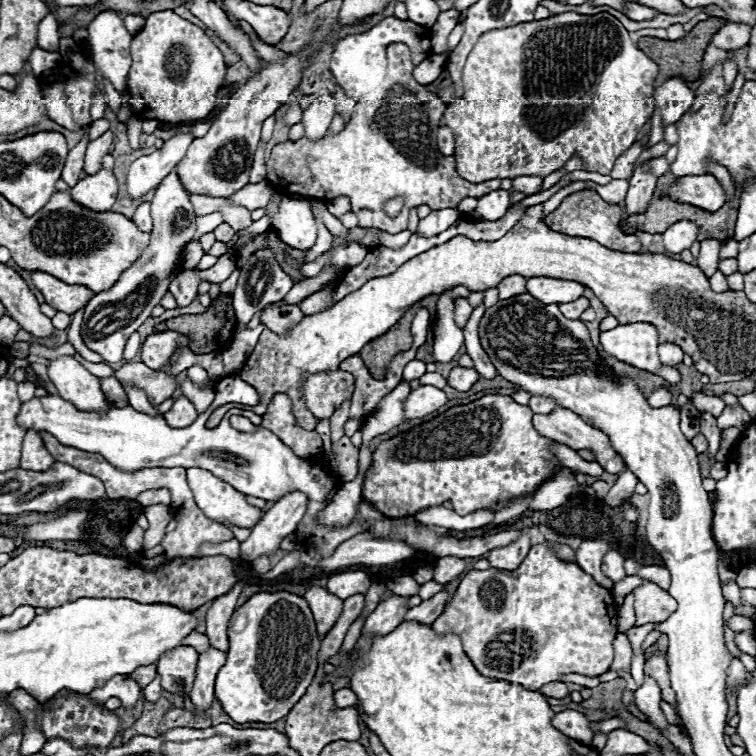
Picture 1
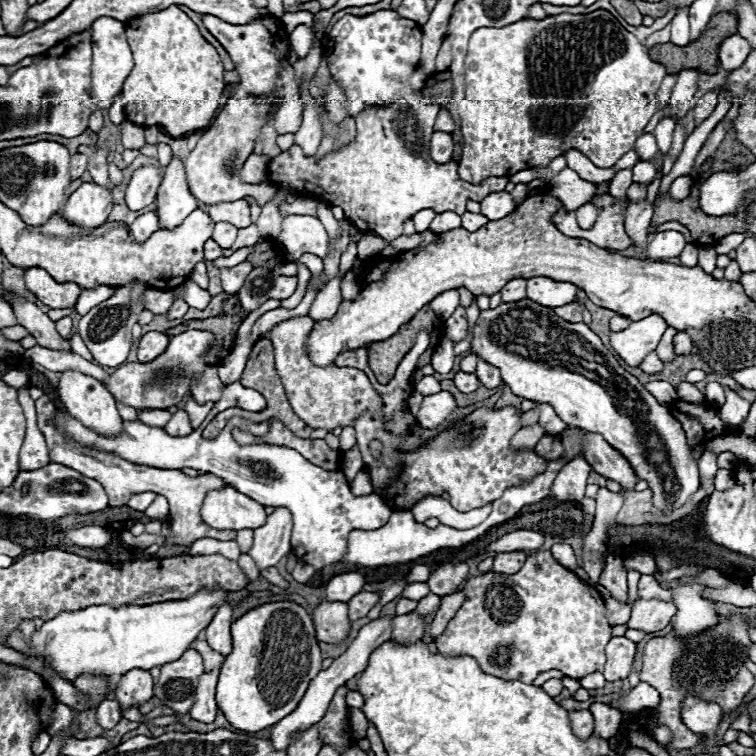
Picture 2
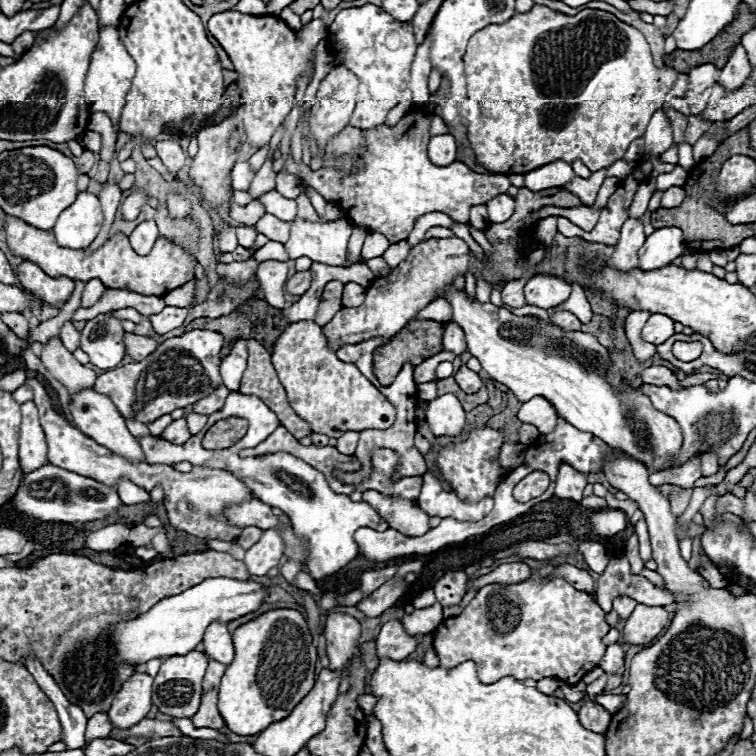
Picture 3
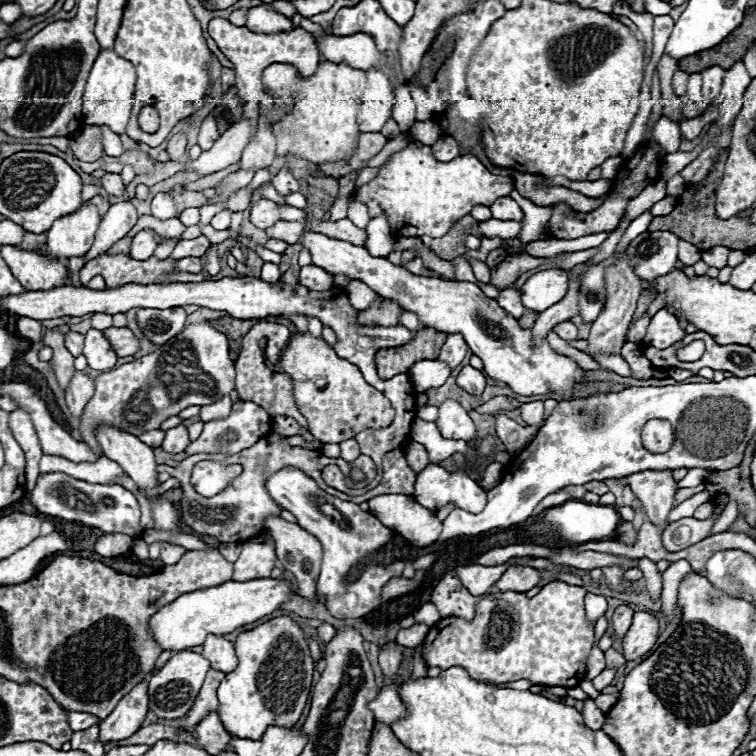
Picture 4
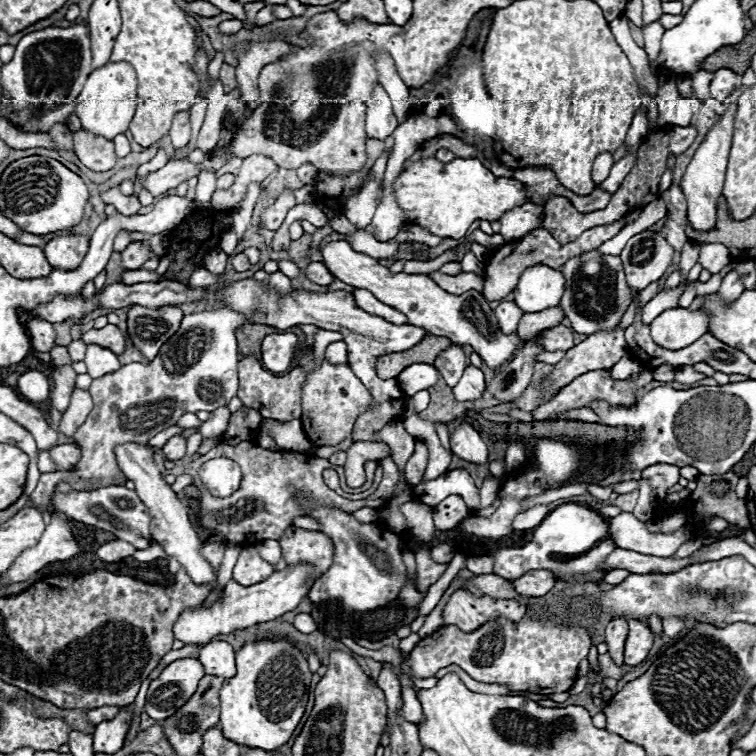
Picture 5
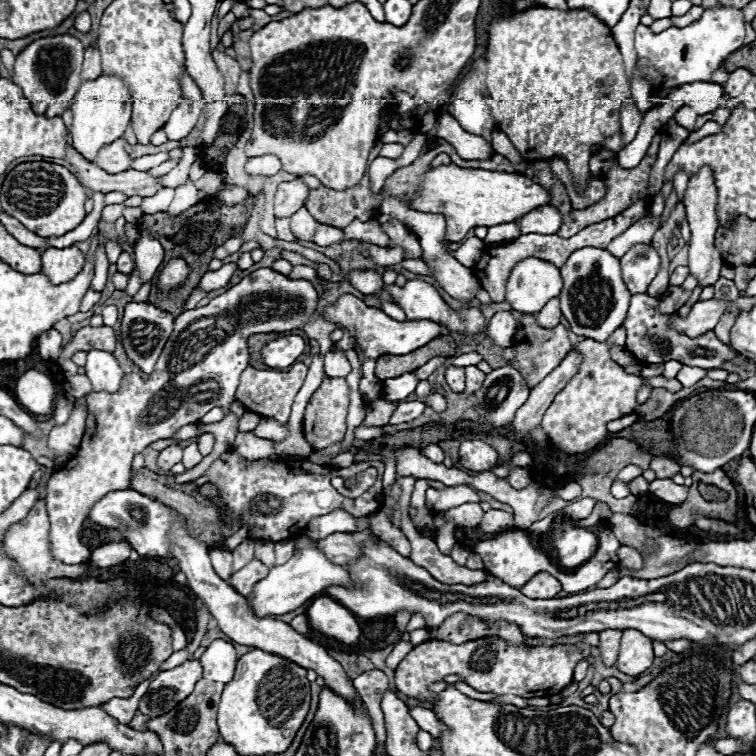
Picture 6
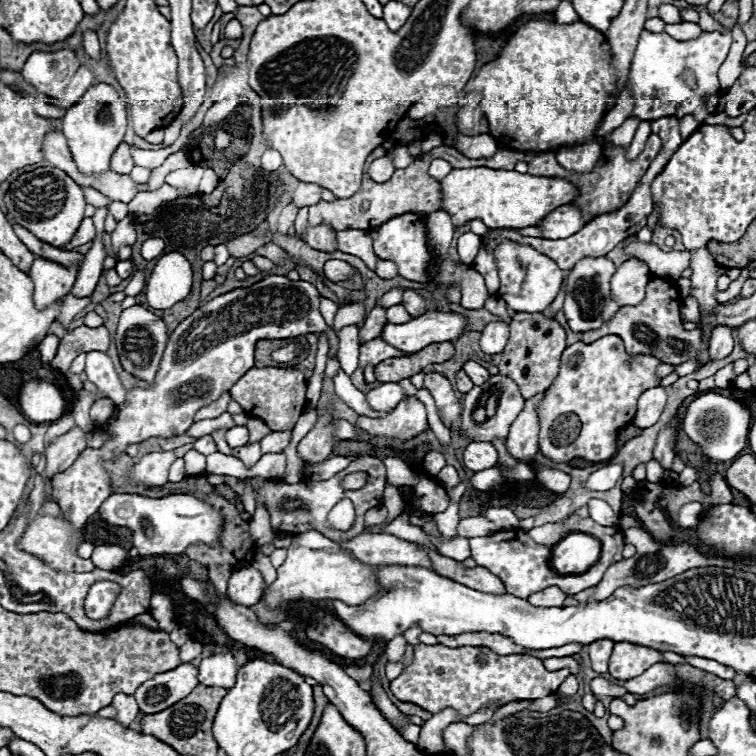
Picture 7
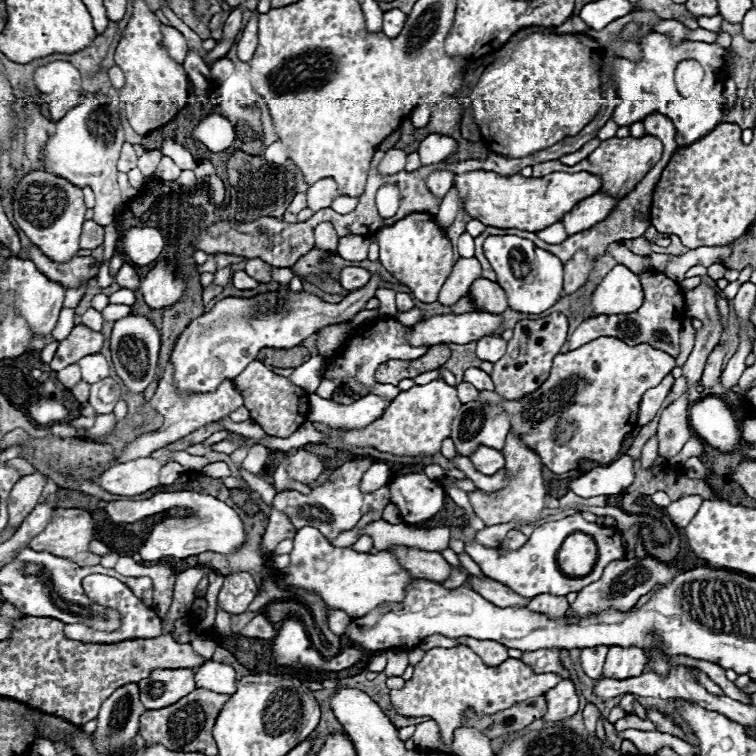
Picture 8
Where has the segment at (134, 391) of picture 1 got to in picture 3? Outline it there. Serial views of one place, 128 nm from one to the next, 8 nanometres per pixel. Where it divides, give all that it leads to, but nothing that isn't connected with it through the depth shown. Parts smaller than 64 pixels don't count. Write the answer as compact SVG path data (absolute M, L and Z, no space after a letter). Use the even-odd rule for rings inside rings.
M164 414L164 416L156 418L152 424L148 424L148 428L150 428L150 434L152 434L152 436L160 436L160 434L162 434L162 430L164 430L164 428L166 428L170 422L172 422L170 414Z

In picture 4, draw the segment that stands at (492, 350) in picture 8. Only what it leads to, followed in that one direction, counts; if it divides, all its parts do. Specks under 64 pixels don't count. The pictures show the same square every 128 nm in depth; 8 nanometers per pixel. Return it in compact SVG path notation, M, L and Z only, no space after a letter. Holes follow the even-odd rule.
M506 288L506 290L500 290L500 296L496 298L498 304L508 312L512 314L514 318L520 318L526 308L520 304L520 290L514 290L514 288Z

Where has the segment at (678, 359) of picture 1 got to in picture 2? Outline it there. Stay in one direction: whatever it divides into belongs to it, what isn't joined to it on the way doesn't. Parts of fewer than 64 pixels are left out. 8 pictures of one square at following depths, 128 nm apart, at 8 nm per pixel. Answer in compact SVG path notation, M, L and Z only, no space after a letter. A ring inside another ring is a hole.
M668 328L666 332L664 332L664 336L662 336L662 340L660 340L660 344L658 344L658 348L656 348L656 354L658 354L658 358L662 360L662 362L672 362L678 354L674 352L674 344L672 344L672 338L678 334L678 330L676 328Z

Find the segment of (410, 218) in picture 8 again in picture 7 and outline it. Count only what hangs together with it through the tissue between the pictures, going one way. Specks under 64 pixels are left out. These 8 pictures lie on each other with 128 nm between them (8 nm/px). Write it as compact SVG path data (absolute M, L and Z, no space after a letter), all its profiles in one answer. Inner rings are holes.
M424 214L396 216L396 218L380 224L380 228L374 228L370 234L374 238L374 250L376 250L378 258L396 262L400 276L414 280L414 282L430 282L426 278L426 268L428 268L432 256L430 256L428 244L426 244L428 240L426 240L426 218L424 218Z

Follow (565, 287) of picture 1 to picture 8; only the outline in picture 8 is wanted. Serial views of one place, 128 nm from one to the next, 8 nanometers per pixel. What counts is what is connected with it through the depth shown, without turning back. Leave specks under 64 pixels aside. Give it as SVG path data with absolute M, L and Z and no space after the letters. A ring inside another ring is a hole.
M490 236L484 242L484 254L494 268L498 276L496 282L504 288L508 306L512 310L524 314L542 314L560 298L564 266L554 254L534 246L534 242L518 236Z

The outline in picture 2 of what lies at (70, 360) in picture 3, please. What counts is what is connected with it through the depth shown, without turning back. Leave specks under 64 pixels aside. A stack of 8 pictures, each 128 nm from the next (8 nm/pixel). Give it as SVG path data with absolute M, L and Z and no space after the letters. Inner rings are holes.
M8 290L8 296L10 296L10 306L14 310L14 316L18 320L20 326L24 326L40 346L44 348L50 348L50 350L70 350L70 344L68 340L64 340L56 328L54 328L54 322L34 304L34 302L28 302L24 296Z

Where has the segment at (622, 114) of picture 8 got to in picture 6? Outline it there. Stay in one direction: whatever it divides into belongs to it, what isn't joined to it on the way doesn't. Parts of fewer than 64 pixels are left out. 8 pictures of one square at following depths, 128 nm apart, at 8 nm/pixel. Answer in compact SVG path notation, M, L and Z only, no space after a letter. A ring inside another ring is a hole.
M718 4L716 8L704 10L704 14L686 28L668 28L660 34L652 34L650 28L636 28L636 50L638 68L646 80L666 100L672 92L680 90L688 82L708 82L710 74L720 68L722 60L744 44L744 16L742 10Z

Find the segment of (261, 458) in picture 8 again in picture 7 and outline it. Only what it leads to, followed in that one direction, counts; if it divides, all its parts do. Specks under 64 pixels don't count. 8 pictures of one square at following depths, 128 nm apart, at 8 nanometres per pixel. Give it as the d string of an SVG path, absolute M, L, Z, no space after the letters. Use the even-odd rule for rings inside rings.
M284 430L284 432L270 432L268 436L264 436L260 440L262 446L262 454L270 454L270 452L284 452L290 444L292 438L292 430Z

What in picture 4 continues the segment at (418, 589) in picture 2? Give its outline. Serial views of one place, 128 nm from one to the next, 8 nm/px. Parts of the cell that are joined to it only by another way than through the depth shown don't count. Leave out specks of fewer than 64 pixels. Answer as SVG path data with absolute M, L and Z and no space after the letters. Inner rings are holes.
M426 602L424 606L420 606L420 608L414 612L414 620L432 626L432 624L436 624L436 622L440 620L440 614L436 612L436 606L434 606L432 602Z

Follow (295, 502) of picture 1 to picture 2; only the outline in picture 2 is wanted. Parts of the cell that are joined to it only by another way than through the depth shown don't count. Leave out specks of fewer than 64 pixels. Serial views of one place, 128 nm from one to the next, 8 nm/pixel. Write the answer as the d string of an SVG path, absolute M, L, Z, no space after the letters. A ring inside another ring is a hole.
M276 506L274 512L268 514L266 524L260 528L254 528L254 544L246 554L250 554L254 558L254 562L260 570L276 566L280 562L280 558L284 558L290 552L290 532L292 532L292 514L284 506Z

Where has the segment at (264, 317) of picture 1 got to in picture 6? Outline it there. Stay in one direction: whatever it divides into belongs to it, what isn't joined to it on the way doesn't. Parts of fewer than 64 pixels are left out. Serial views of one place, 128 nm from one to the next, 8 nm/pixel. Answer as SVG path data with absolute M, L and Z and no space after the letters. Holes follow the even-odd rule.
M326 376L304 412L304 436L314 450L340 442L346 434L350 386L346 378Z

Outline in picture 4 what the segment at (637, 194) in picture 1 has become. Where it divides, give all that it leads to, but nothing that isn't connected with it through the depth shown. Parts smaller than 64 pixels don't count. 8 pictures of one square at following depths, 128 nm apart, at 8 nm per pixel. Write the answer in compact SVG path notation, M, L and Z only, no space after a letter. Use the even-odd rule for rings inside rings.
M622 252L618 256L618 260L606 268L604 274L606 274L606 304L604 304L604 310L600 312L600 316L592 322L588 342L590 342L590 350L620 354L620 348L626 342L626 330L628 330L632 314L636 310L636 300L642 292L642 280L636 276L636 272L632 272L630 258L626 252Z

